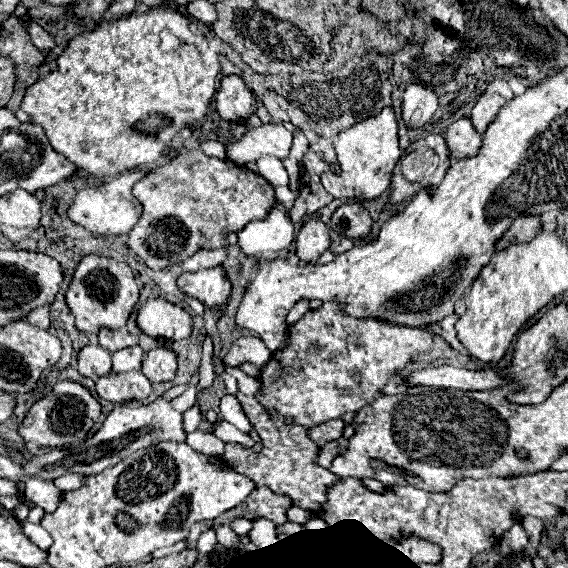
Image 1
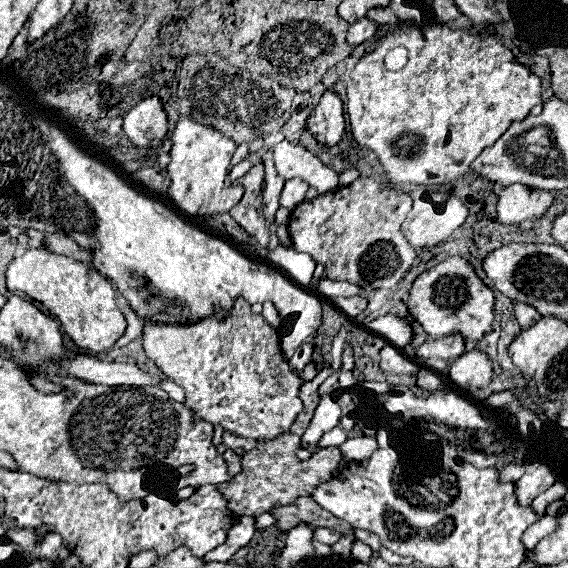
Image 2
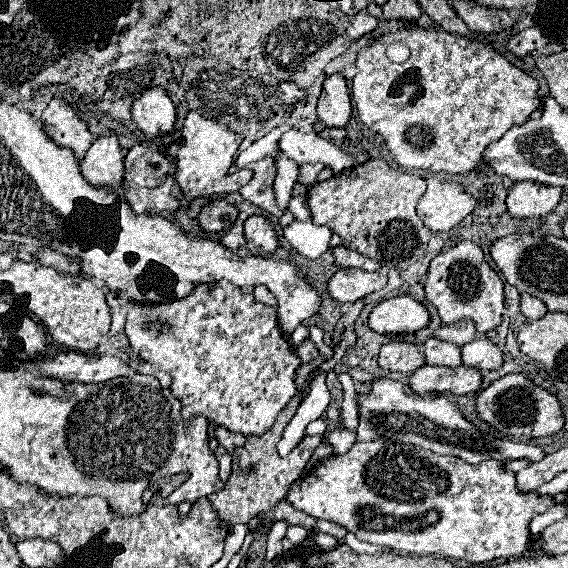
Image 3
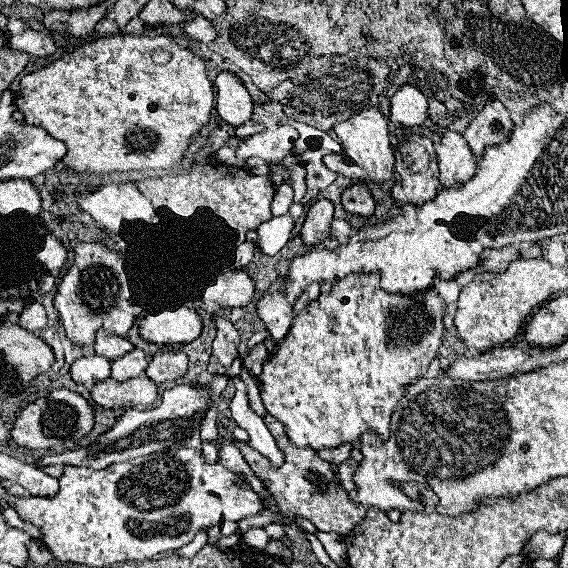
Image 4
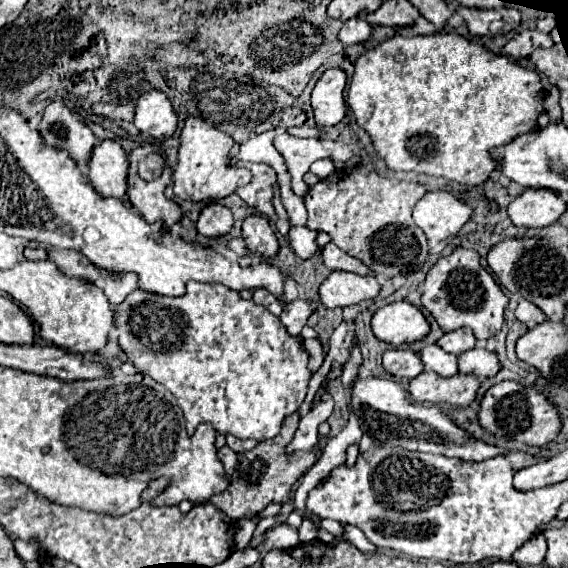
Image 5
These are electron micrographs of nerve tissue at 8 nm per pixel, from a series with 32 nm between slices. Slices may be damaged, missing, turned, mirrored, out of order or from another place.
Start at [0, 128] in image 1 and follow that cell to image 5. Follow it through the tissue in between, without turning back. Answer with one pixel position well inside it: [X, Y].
[538, 160]

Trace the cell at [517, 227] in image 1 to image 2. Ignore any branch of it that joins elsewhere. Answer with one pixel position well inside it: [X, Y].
[59, 244]

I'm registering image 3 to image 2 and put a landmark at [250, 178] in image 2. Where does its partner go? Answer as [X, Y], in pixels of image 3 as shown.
[260, 162]

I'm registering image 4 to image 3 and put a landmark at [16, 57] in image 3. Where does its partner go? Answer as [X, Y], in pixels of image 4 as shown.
[529, 58]

